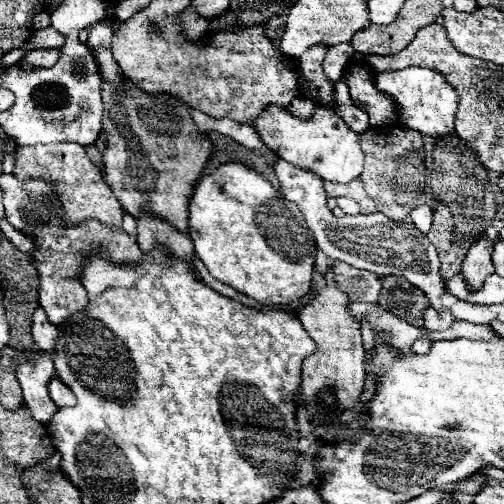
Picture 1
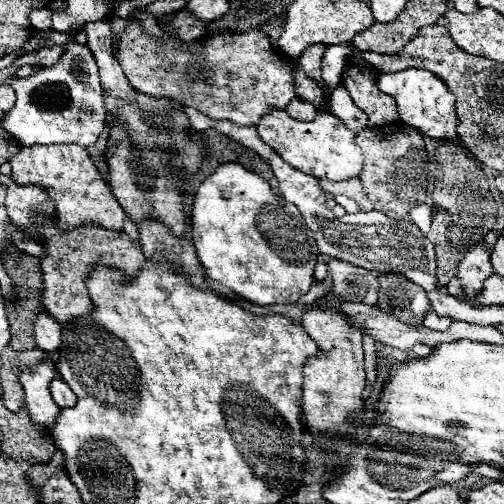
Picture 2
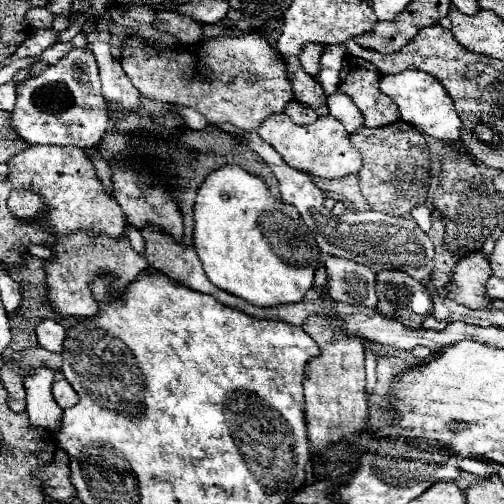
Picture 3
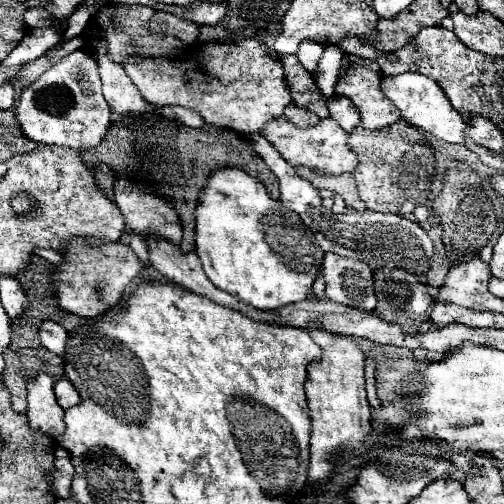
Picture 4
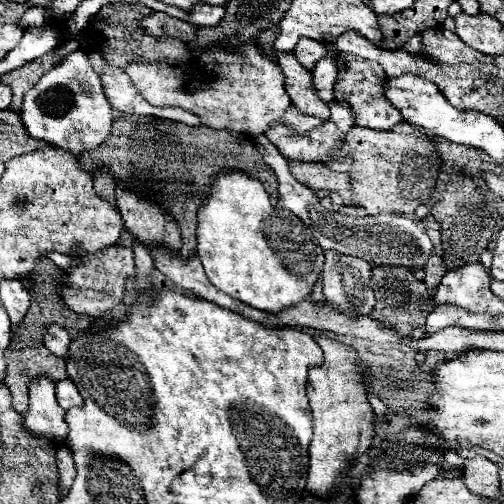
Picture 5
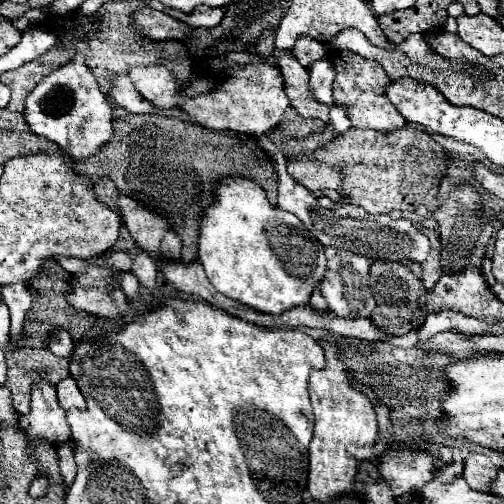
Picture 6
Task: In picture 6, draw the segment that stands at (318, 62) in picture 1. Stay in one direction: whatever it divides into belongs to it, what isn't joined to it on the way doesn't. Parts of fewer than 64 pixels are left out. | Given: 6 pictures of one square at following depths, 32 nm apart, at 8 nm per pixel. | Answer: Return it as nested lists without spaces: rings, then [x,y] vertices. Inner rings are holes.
[[[300,36],[298,42],[296,42],[296,46],[292,48],[292,54],[296,56],[296,60],[298,60],[302,66],[310,68],[312,62],[322,60],[322,58],[328,54],[328,46],[326,46],[326,44],[320,44],[318,40],[312,40],[312,38],[308,38],[308,36]]]

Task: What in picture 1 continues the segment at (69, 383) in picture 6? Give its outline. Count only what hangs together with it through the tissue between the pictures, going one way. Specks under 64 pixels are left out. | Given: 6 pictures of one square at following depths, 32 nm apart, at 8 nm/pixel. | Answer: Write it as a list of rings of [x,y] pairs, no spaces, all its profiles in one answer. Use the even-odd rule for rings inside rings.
[[[52,378],[48,384],[48,392],[50,398],[54,400],[56,406],[74,406],[76,404],[76,396],[70,392],[70,388],[66,384],[62,384],[58,378]]]

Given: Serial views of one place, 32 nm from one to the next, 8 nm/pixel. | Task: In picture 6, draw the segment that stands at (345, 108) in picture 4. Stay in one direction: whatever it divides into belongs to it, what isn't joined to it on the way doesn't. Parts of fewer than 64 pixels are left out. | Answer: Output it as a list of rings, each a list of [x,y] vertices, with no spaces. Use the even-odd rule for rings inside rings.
[[[332,106],[330,108],[330,122],[334,124],[336,132],[340,132],[342,128],[350,128],[350,120],[348,120],[348,112],[344,112],[344,108],[340,106]]]

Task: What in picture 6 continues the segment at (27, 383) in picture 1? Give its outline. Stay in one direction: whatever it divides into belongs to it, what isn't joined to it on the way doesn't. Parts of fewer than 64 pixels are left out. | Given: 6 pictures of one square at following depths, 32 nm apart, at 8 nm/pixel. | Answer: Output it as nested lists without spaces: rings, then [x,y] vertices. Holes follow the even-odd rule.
[[[46,380],[32,384],[30,412],[20,416],[20,428],[28,432],[30,440],[48,440],[52,444],[64,444],[70,440],[70,426],[66,412],[56,400],[56,390]]]

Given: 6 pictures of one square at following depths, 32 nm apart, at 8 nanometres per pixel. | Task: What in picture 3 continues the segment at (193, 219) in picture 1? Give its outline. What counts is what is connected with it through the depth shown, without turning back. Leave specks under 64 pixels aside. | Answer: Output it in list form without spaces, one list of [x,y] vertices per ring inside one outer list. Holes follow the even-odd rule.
[[[236,164],[212,172],[194,204],[194,248],[208,280],[254,306],[300,302],[314,284],[320,250],[290,204],[274,198],[266,182]]]

